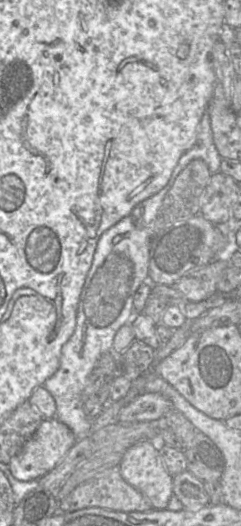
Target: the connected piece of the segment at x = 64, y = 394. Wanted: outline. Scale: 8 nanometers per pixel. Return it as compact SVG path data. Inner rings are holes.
M207 113L203 115L200 121L196 144L179 158L168 185L155 195L136 205L128 216L124 217L114 226L105 231L98 240L93 261L81 291L77 308L75 330L61 349L58 369L43 383L43 387L45 387L55 399L55 418L67 425L78 439L89 434L93 430L93 419L87 415L83 403L83 391L87 385L87 380L96 367L100 357L106 352L112 350L116 332L123 325L128 324L134 314L141 314L135 313L133 302L134 295L138 288L144 283L151 283L148 280L148 273L149 249L150 241L153 237L153 224L162 205L163 199L168 190L171 188L173 181L181 170L194 159L204 160L212 174L220 172L220 164L223 158L220 156L213 142L210 120Z

